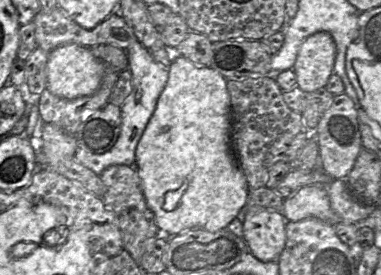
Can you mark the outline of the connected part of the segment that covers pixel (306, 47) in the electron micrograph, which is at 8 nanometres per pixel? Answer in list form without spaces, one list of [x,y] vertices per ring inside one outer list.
[[[324,31],[314,33],[301,44],[292,68],[297,86],[305,93],[325,87],[334,73],[336,44]]]

